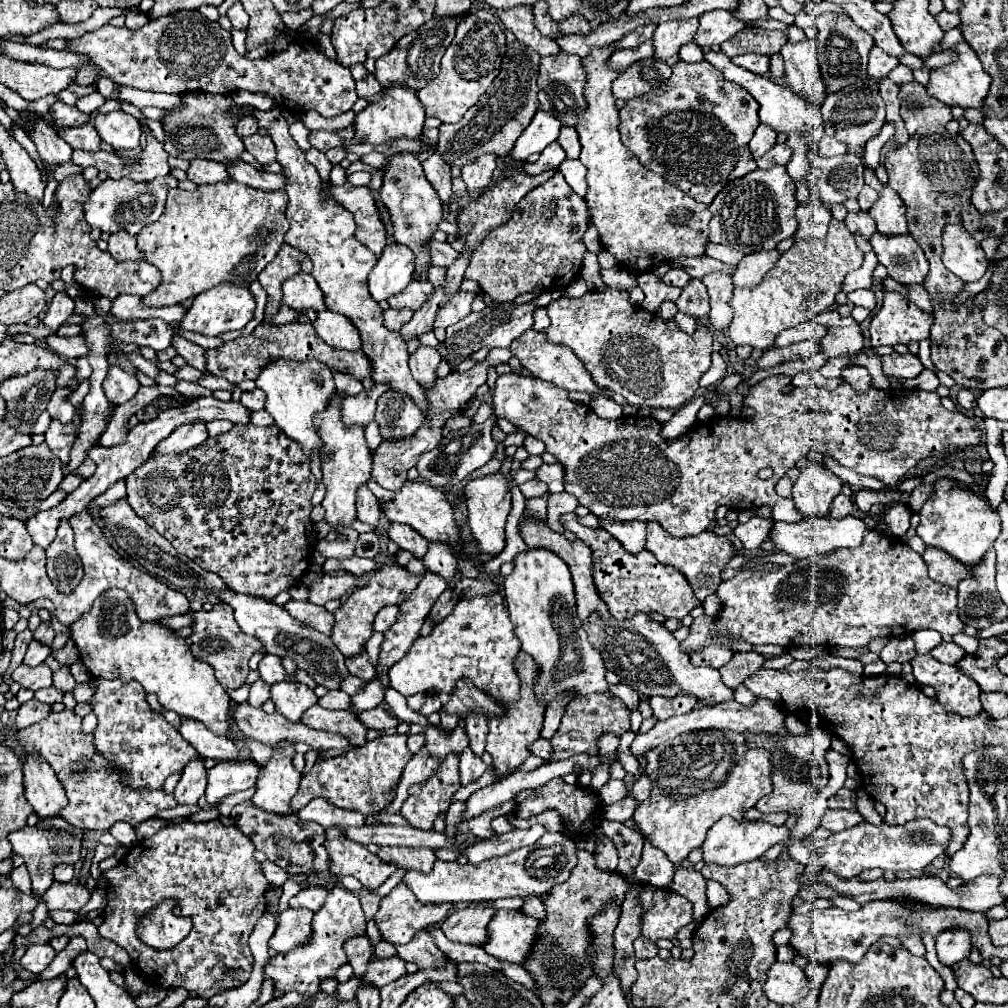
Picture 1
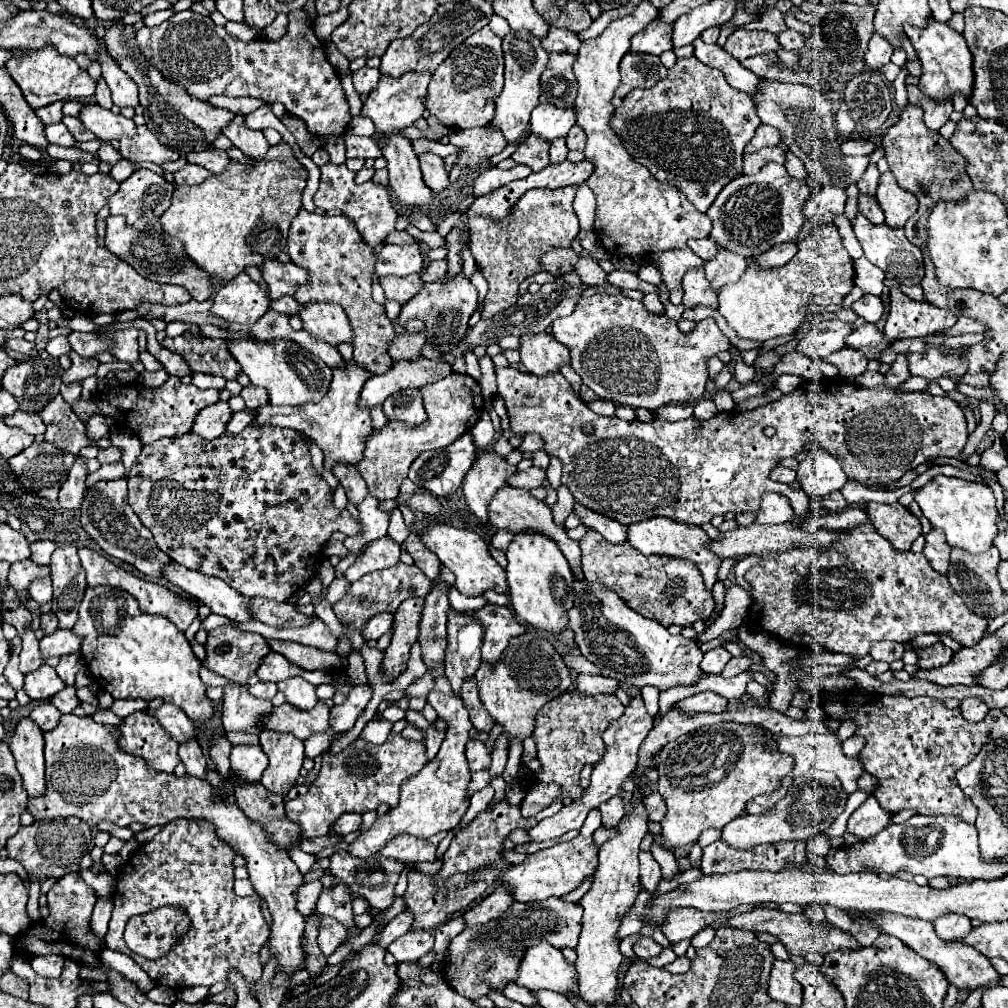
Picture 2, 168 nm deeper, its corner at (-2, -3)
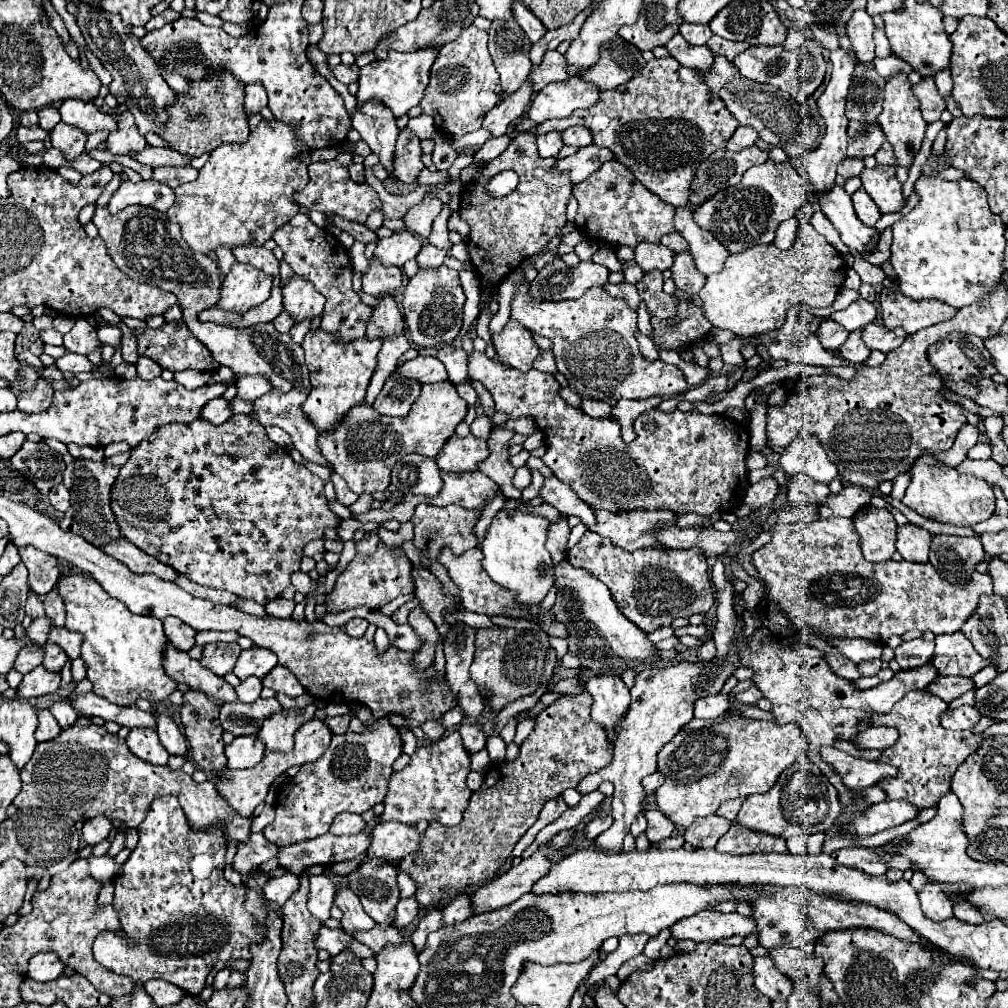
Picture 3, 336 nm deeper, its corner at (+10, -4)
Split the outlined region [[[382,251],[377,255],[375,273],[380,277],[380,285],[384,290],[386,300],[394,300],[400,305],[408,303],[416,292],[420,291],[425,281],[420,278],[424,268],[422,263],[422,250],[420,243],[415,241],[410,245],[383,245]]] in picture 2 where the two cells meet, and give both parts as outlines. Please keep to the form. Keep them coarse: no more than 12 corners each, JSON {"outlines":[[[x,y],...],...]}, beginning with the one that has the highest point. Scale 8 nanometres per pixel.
{"outlines":[[[420,243],[383,245],[375,273],[407,277],[424,268]],[[420,274],[380,278],[386,300],[402,306],[425,283]]]}

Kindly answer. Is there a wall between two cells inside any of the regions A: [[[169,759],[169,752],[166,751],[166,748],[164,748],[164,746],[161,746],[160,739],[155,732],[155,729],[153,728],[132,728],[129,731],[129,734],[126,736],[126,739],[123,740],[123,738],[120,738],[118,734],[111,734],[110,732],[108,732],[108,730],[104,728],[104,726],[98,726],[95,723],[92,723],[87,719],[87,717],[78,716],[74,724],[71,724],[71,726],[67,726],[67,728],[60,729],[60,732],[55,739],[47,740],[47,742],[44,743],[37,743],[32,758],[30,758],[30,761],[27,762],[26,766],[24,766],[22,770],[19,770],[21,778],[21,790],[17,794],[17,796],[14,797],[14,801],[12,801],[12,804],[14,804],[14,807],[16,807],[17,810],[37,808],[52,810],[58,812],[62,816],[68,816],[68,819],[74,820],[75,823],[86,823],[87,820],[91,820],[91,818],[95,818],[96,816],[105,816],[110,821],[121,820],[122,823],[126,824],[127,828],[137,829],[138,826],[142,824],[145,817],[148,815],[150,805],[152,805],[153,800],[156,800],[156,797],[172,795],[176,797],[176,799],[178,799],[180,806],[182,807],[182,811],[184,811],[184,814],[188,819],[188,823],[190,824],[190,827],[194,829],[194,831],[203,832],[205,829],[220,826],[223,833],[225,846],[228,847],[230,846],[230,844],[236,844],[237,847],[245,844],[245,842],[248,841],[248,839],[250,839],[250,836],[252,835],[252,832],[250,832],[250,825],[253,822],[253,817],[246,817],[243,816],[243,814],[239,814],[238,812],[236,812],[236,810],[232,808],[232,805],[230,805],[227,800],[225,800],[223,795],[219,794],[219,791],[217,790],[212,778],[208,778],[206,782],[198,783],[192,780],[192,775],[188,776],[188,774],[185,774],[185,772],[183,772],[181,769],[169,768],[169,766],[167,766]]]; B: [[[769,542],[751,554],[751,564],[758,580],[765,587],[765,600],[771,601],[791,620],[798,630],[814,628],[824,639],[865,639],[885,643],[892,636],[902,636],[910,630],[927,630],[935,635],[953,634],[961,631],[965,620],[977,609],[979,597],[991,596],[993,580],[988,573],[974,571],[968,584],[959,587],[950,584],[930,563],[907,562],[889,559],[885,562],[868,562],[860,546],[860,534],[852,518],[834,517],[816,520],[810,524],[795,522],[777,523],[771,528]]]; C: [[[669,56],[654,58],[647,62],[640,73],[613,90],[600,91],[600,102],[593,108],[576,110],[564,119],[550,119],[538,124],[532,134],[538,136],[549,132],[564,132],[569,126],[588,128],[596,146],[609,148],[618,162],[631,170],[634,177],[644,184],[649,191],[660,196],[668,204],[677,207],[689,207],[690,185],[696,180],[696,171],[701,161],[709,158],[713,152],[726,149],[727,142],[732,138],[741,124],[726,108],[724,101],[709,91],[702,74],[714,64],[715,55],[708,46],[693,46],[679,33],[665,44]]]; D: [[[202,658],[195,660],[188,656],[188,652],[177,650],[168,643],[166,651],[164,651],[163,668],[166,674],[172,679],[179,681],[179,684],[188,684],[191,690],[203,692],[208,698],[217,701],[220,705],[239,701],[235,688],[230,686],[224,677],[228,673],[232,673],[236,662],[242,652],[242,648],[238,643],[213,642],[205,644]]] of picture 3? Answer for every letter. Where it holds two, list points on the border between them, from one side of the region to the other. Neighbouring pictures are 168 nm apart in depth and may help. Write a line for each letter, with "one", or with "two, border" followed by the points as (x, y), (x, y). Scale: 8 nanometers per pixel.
A: two, border (125, 740), (125, 745), (145, 761), (166, 766)
B: one
C: two, border (669, 55), (686, 67), (692, 67), (698, 71)
D: two, border (200, 661), (213, 673), (223, 677)

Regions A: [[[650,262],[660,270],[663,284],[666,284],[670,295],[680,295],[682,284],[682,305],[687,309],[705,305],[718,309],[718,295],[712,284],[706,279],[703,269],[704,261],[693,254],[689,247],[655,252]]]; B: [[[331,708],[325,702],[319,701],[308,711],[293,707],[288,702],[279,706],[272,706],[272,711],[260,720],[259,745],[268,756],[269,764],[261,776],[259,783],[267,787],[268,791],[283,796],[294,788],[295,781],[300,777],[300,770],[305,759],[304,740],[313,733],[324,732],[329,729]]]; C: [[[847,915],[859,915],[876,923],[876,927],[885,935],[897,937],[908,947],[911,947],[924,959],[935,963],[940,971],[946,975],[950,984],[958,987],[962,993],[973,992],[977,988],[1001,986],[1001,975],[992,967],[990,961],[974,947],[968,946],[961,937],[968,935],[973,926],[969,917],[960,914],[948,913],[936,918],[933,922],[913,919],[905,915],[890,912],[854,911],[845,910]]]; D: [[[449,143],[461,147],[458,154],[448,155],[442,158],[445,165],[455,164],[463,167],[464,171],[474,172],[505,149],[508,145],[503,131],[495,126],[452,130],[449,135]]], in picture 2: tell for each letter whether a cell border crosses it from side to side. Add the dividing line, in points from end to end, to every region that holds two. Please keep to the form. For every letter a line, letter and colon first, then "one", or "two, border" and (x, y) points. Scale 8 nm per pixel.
A: two, border (702, 267), (689, 268), (682, 276), (682, 283)
B: two, border (262, 731), (264, 729), (282, 732), (289, 731), (302, 742)
C: two, border (933, 922), (933, 929), (941, 938), (958, 940)
D: one

